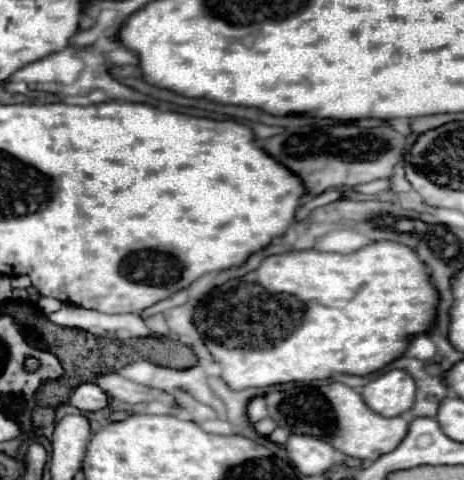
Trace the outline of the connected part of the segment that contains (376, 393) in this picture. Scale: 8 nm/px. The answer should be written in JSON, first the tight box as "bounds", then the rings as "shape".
{"bounds":[363,370,415,416],"shape":[[[389,370],[363,388],[363,400],[381,416],[401,416],[415,402],[415,380],[405,370]]]}

